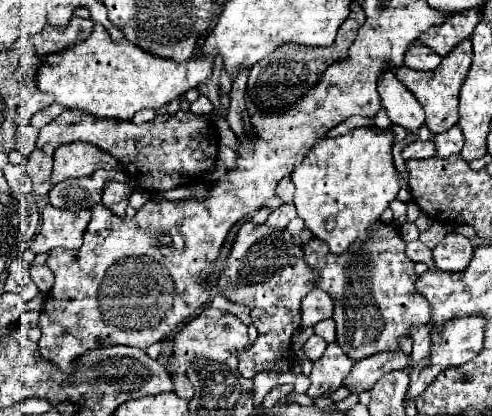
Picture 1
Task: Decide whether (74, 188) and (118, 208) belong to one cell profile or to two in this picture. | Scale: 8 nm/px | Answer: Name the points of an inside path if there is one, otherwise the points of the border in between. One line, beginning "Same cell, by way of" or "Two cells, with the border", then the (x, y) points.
Two cells, with the border (101, 203), (105, 185), (109, 183), (109, 181), (127, 182)

